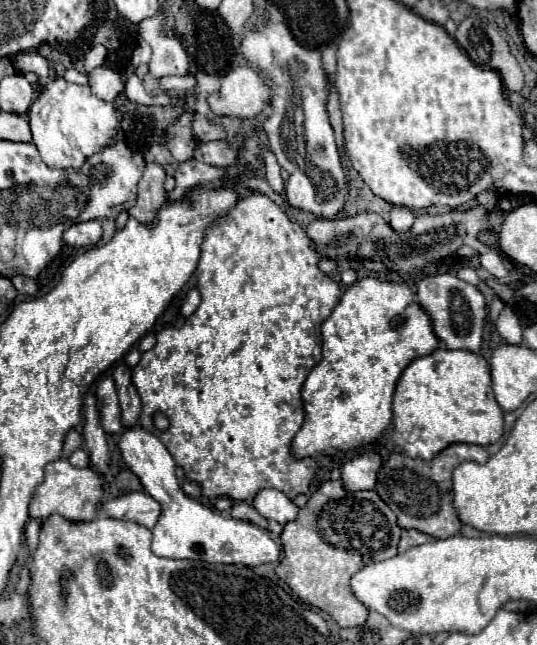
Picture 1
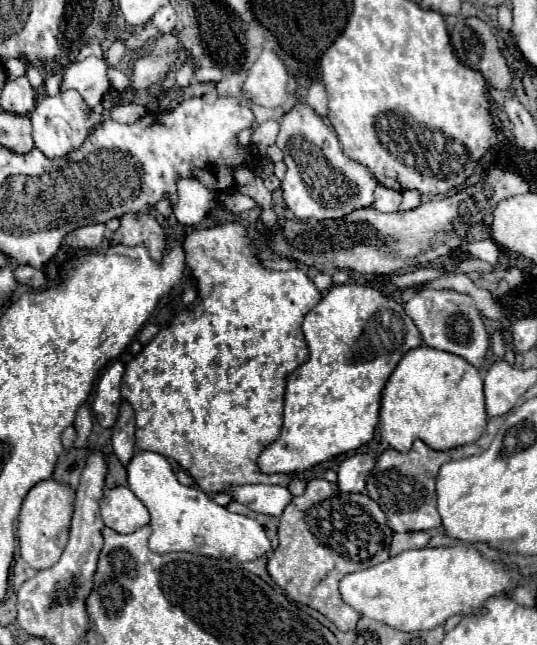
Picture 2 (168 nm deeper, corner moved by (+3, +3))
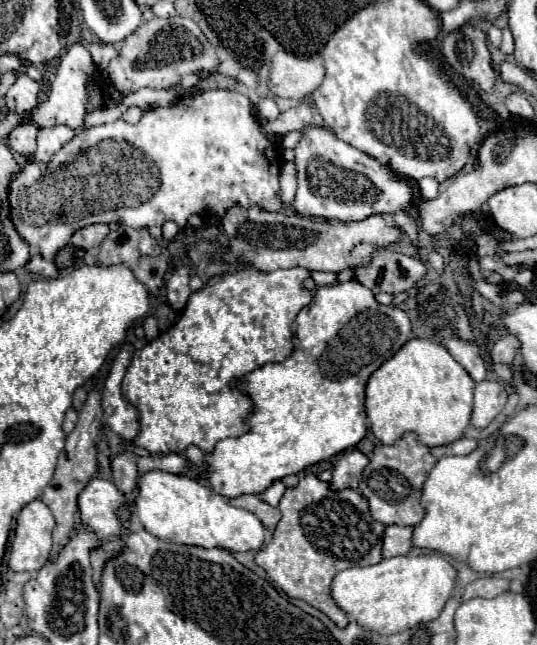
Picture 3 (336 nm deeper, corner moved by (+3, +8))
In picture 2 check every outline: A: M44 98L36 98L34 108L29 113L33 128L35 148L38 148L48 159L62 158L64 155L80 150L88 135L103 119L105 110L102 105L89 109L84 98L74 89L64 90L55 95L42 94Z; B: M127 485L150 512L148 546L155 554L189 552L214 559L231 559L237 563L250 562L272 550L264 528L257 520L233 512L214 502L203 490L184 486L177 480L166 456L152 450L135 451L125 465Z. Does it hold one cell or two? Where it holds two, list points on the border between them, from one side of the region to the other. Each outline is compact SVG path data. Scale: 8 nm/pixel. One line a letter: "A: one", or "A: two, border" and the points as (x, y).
A: one
B: one

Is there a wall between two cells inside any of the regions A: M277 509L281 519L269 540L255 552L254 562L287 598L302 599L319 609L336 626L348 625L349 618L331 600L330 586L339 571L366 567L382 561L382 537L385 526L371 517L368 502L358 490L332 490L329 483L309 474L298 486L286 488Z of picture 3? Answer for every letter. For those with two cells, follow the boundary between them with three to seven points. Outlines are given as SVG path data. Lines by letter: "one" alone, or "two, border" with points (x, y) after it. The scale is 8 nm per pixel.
A: one

